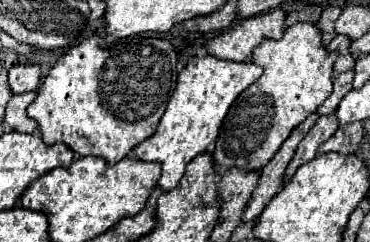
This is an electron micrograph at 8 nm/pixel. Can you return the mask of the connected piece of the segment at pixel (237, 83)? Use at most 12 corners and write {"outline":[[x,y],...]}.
{"outline":[[192,57],[166,113],[134,153],[160,161],[158,187],[216,141],[252,61]]}

